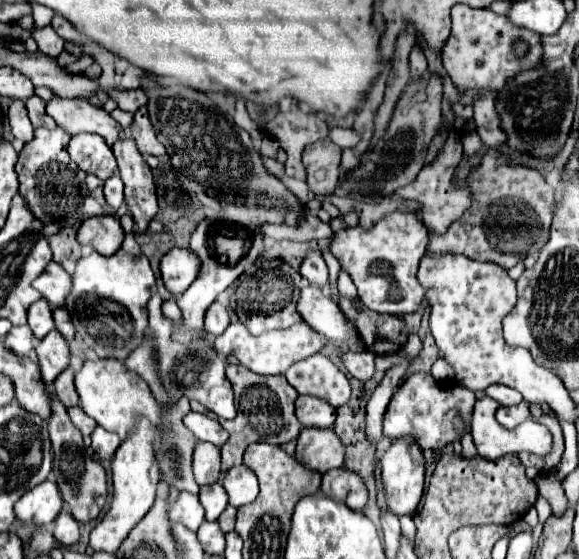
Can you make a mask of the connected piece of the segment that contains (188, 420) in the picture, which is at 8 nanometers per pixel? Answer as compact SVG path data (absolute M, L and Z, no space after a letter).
M189 412L183 422L195 434L195 438L201 440L201 442L211 442L211 444L221 448L227 442L227 438L229 438L227 430L217 420L211 420L205 414Z

